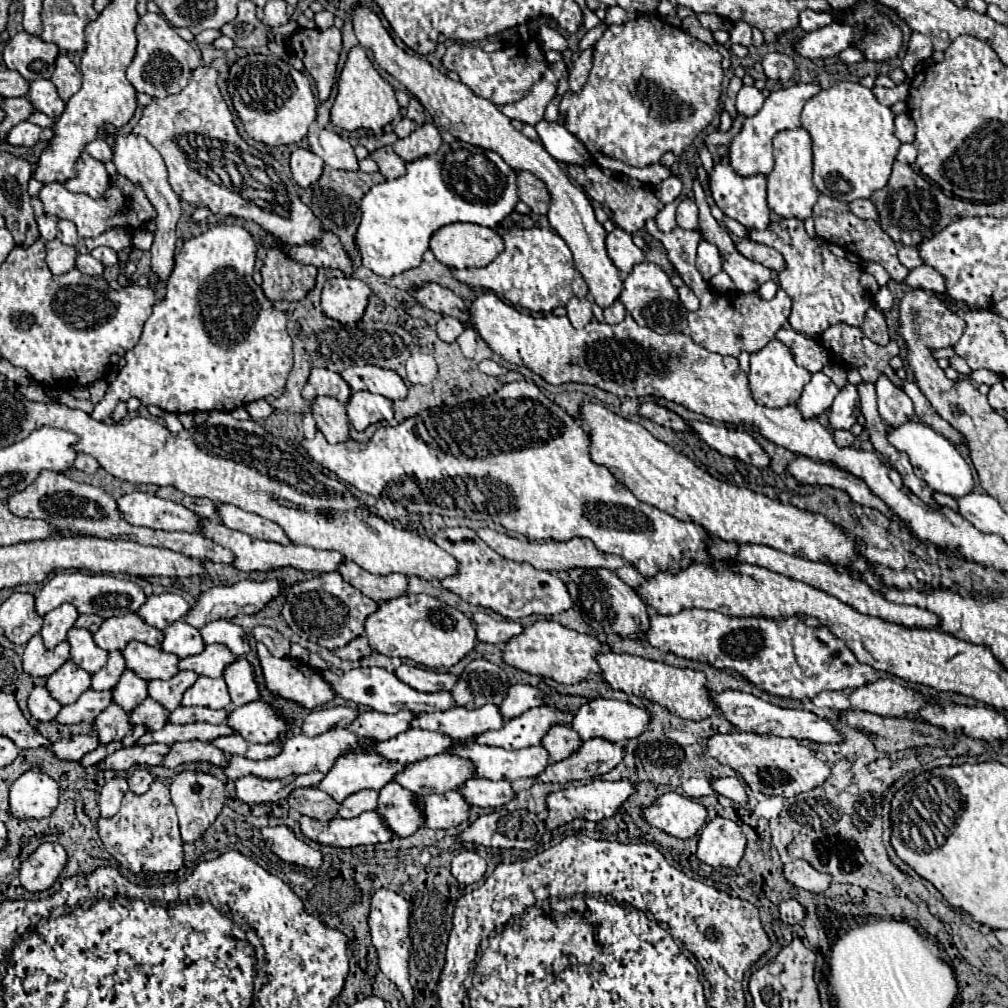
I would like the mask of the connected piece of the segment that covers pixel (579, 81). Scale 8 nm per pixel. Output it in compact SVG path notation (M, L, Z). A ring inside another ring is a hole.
M584 50L580 54L580 58L574 62L572 70L570 70L570 76L568 76L568 90L570 92L578 92L582 90L582 86L586 84L586 78L588 78L588 72L592 68L592 50Z

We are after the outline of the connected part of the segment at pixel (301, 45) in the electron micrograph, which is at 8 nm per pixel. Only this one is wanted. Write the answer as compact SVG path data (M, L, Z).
M336 26L328 30L298 30L289 38L288 44L316 80L318 98L324 102L334 86L336 64L342 48L340 30Z

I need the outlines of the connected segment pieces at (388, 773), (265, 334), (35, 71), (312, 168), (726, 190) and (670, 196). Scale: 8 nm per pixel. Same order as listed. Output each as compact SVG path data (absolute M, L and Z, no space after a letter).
M350 754L338 758L336 766L326 774L318 788L328 792L334 800L344 802L358 790L382 790L382 786L392 782L394 774L404 768L404 764L390 762L380 754Z
M218 224L218 226L210 228L208 232L198 234L198 236L194 236L194 238L184 242L180 254L176 256L174 270L172 270L172 274L168 278L166 296L164 296L162 302L154 305L152 316L144 324L144 332L142 332L140 342L128 352L128 356L124 356L126 366L118 372L118 378L108 386L104 400L94 406L94 412L92 412L94 420L104 420L106 416L112 416L116 404L120 400L130 400L130 398L138 398L144 406L156 404L164 412L178 412L178 414L180 412L202 412L202 410L206 410L206 412L212 412L212 410L232 412L234 408L244 408L248 402L254 402L254 400L260 400L260 398L278 398L284 392L286 378L288 378L288 374L292 370L292 338L286 332L286 316L280 314L278 310L274 310L272 302L262 294L261 286L254 284L254 280L252 280L256 252L258 252L258 244L252 238L252 234L246 228L236 226L236 224Z
M18 32L8 40L2 56L8 70L18 70L26 80L50 78L54 72L54 60L58 56L58 46L44 42L28 32Z
M298 148L292 152L290 168L292 168L292 178L296 180L296 184L300 188L308 188L310 184L314 184L322 176L324 162L322 162L322 158L318 158L310 150Z
M718 160L718 162L714 162L714 168L710 172L710 192L712 192L716 206L726 216L738 220L742 226L758 228L758 230L764 230L768 226L770 208L766 204L766 176L762 176L762 174L740 176L738 172L734 172L730 162Z
M676 176L664 180L664 182L658 186L658 198L660 198L660 202L664 202L664 204L670 204L674 198L680 196L680 192L682 192L682 182L680 182L680 178L676 178Z

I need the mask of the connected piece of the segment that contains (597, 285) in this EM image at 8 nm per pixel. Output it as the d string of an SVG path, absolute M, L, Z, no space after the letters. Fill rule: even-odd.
M358 8L352 14L352 22L354 22L354 32L356 32L356 38L360 40L360 44L374 52L374 58L382 70L392 74L400 84L404 84L422 102L422 106L434 118L436 126L440 126L442 130L448 130L454 138L458 138L462 142L498 152L504 158L504 162L508 166L512 166L516 172L528 170L548 186L548 192L552 196L552 204L548 210L548 212L552 212L552 228L568 244L568 248L574 256L574 262L576 262L576 268L584 276L594 302L600 308L612 306L620 298L624 282L620 278L620 270L614 266L614 262L606 254L606 246L604 246L606 230L596 220L592 204L590 204L588 196L584 194L584 190L570 182L568 174L544 150L544 146L540 142L526 138L520 130L516 130L510 124L510 120L490 100L472 94L472 90L468 86L464 86L462 82L450 80L446 74L438 72L434 66L430 66L430 62L426 62L418 56L410 56L402 48L398 48L396 42L392 40L392 36L388 34L388 30L382 26L380 18L372 10Z

